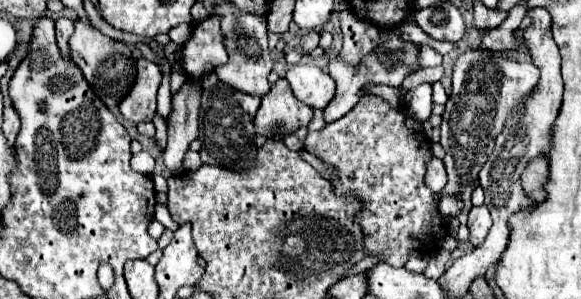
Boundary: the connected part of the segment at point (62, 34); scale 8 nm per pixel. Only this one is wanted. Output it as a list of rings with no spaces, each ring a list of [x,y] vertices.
[[[57,18],[55,20],[55,30],[57,30],[57,42],[59,42],[59,48],[61,52],[67,52],[69,50],[69,38],[75,30],[75,22],[69,20],[69,18]]]

